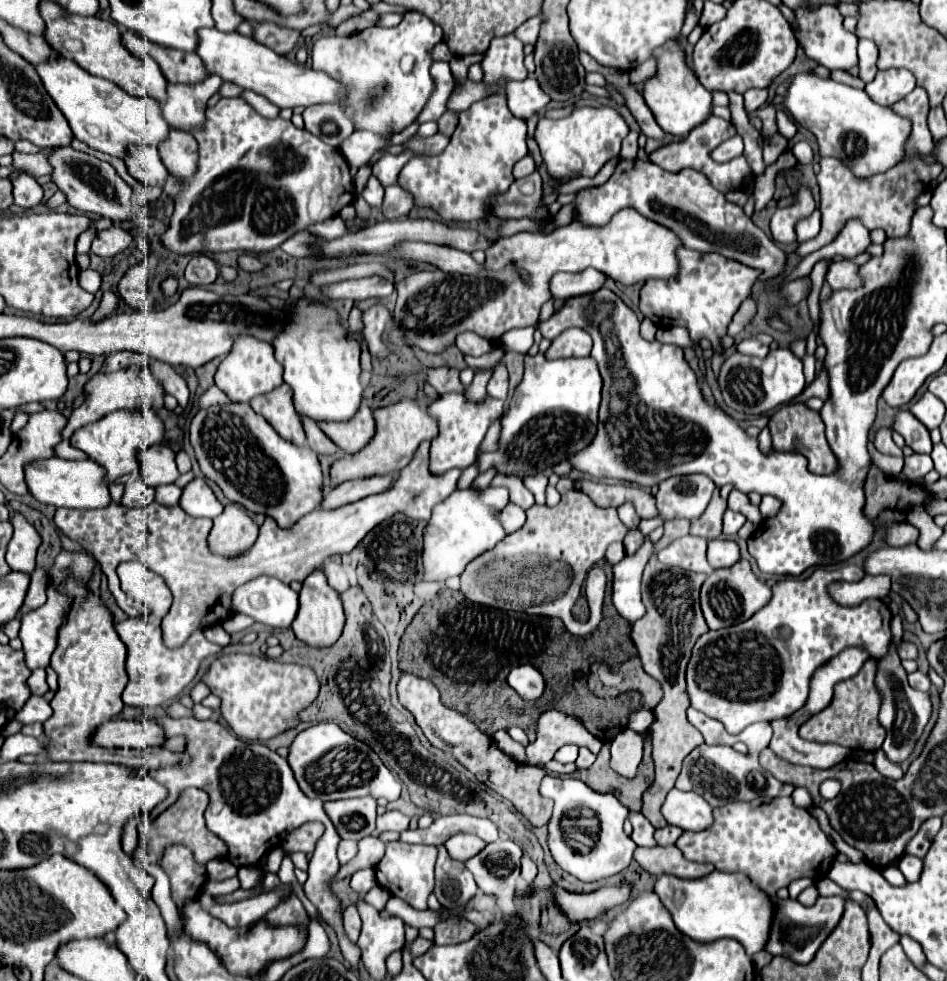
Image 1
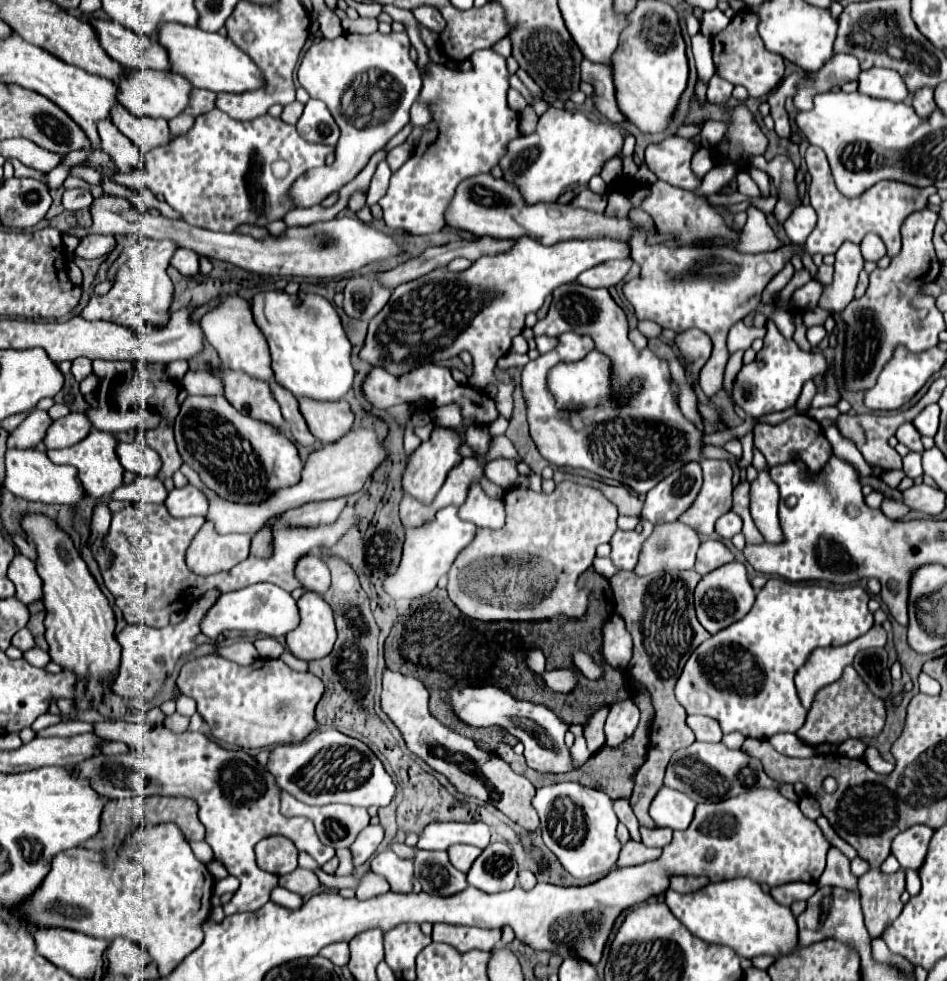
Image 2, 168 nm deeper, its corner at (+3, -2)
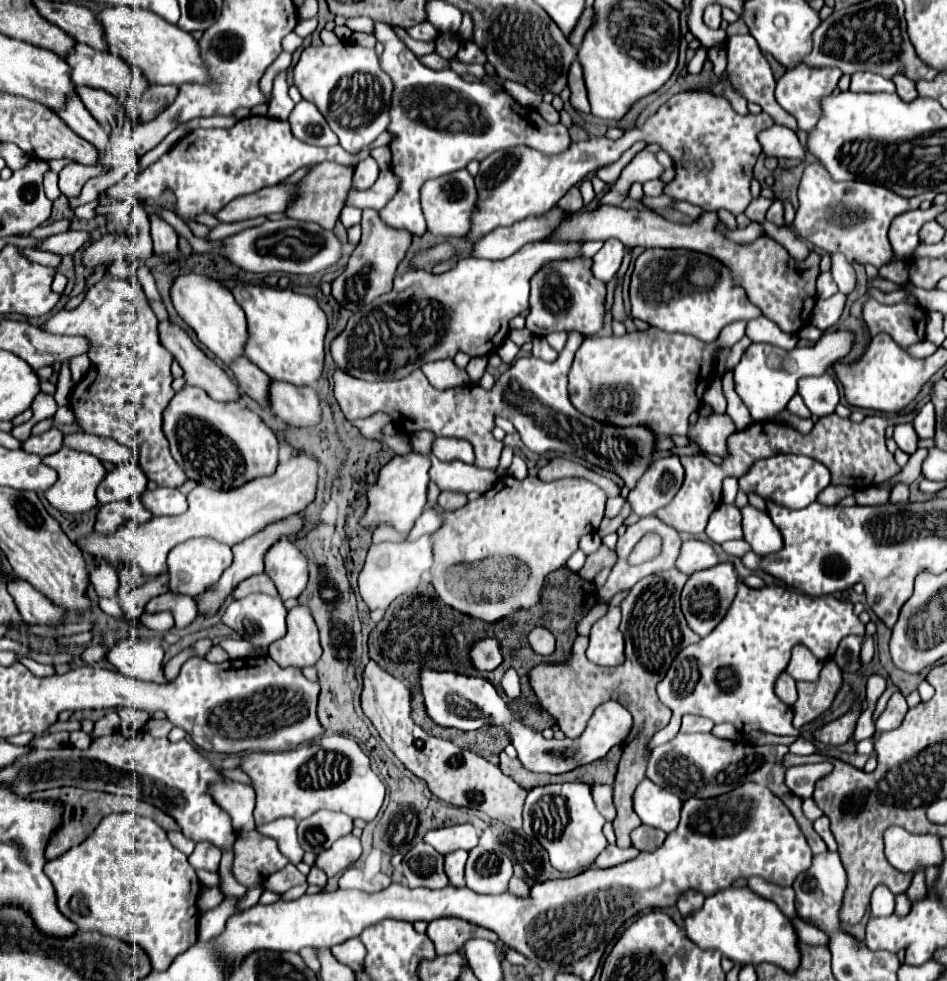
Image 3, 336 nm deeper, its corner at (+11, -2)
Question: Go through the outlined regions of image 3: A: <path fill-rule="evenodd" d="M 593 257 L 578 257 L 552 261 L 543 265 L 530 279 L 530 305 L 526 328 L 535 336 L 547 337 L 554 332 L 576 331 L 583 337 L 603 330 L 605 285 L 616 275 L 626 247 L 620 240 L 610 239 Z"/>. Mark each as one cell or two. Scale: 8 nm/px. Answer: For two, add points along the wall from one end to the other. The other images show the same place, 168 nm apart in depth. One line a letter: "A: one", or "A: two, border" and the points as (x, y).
A: two, border (592, 257), (592, 274), (605, 283)

